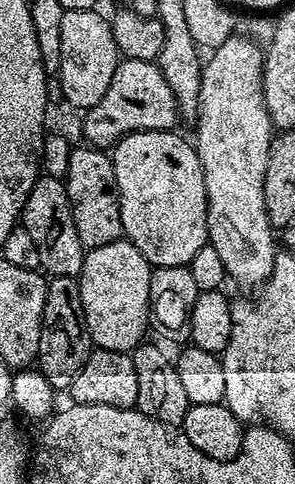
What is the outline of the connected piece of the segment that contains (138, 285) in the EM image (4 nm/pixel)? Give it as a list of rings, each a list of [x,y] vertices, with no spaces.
[[[121,239],[114,243],[106,243],[106,247],[94,247],[84,254],[84,266],[79,275],[80,290],[82,291],[82,311],[86,315],[86,327],[92,336],[95,348],[119,353],[131,353],[137,345],[145,340],[144,332],[149,332],[148,300],[150,299],[150,275],[153,266],[134,247],[131,241]]]

